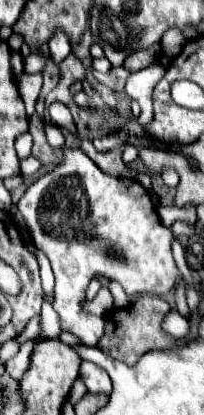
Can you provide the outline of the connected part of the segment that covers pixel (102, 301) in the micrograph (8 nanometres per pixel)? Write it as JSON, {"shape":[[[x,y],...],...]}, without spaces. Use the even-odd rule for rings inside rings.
{"shape":[[[97,276],[96,278],[102,283],[102,288],[96,294],[94,300],[84,302],[84,310],[88,314],[94,314],[94,316],[106,316],[112,310],[112,302],[114,302],[112,294],[110,294],[110,290],[108,289],[109,280],[108,278],[104,278],[104,276]]]}

